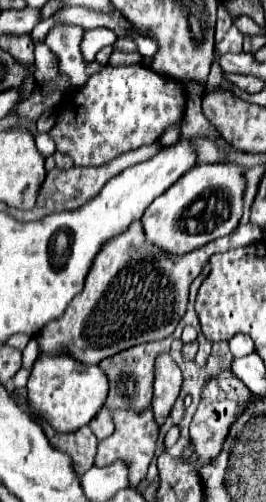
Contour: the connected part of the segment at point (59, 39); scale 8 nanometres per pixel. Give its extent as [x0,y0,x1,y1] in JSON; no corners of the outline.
[46,26,102,84]

